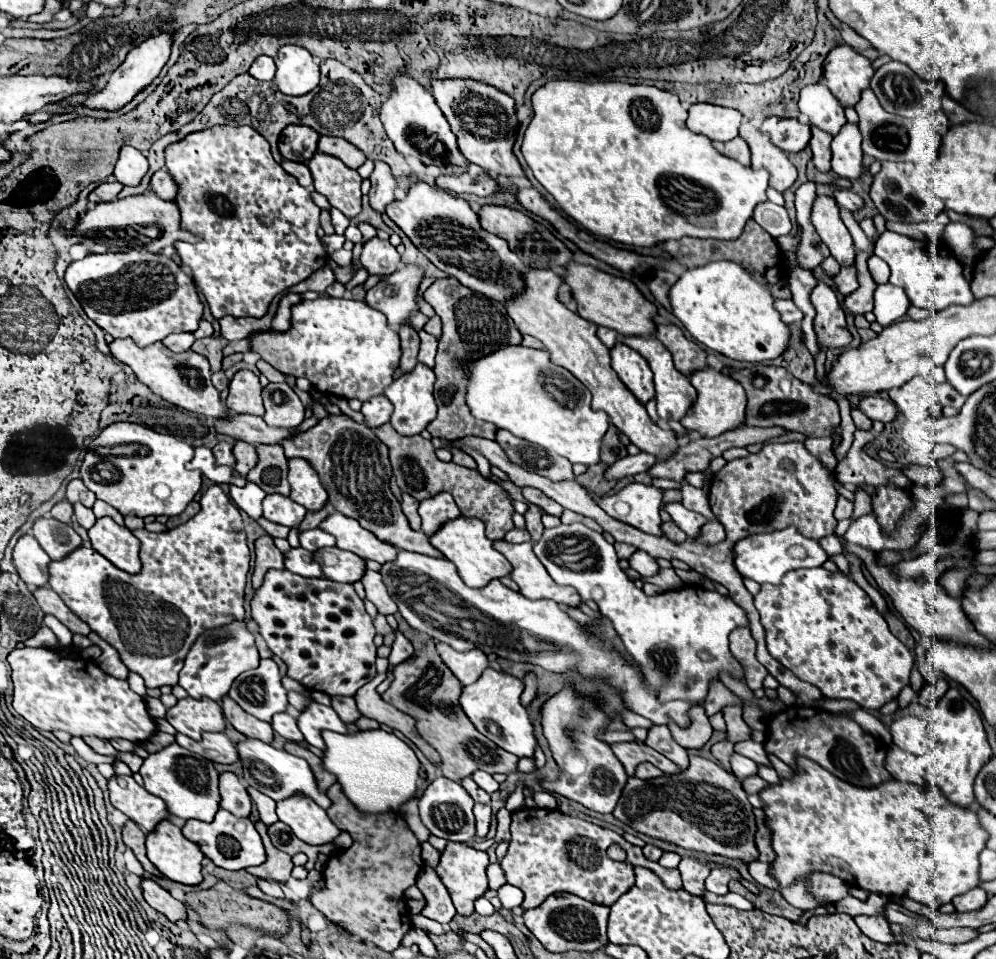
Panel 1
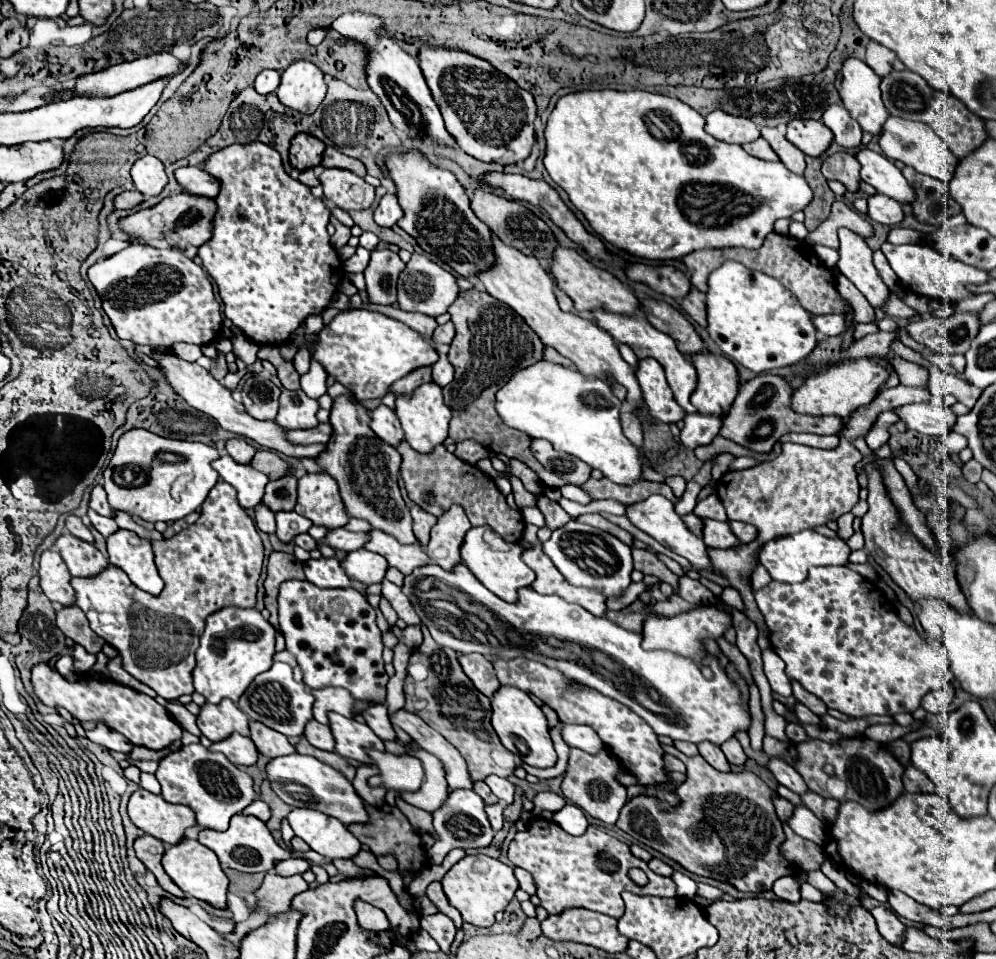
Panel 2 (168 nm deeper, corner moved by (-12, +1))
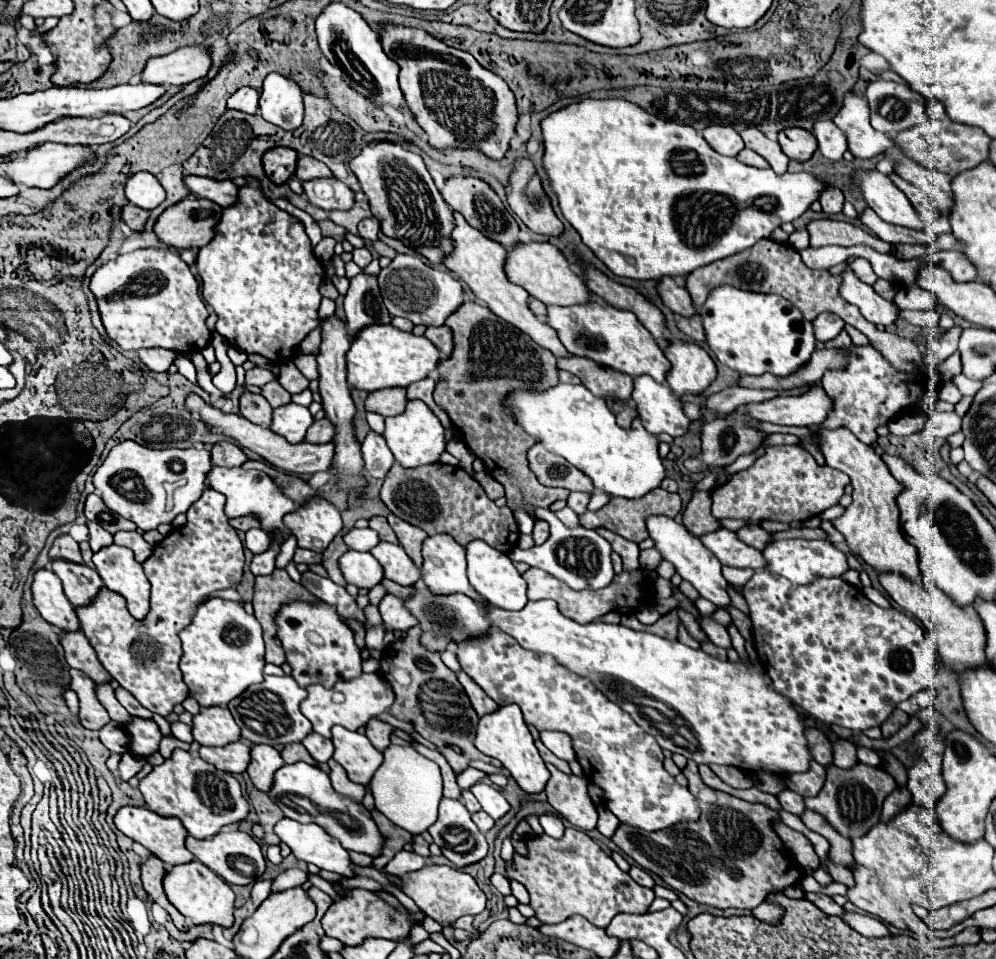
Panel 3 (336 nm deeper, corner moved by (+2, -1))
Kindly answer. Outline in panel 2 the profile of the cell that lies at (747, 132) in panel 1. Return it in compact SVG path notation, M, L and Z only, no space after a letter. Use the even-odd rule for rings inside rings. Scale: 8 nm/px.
M762 127L762 137L770 143L770 147L774 149L774 153L780 157L780 161L796 175L804 175L806 163L804 163L804 153L800 149L796 149L778 129L772 127Z

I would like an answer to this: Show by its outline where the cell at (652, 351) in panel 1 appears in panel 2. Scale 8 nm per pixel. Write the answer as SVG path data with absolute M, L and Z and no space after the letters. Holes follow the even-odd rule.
M596 309L594 311L596 315L596 325L602 327L604 331L608 331L618 343L628 343L632 347L632 351L636 353L638 359L644 359L644 357L654 357L666 371L666 379L668 379L668 385L674 393L674 399L676 403L684 403L684 401L690 401L690 395L692 391L696 389L696 383L698 383L698 375L696 375L696 369L692 363L686 361L686 357L676 349L676 343L672 341L670 335L664 335L662 331L654 329L642 315L634 315L634 317L628 317L628 315L616 315L616 313L608 313L608 311L602 311L602 309Z

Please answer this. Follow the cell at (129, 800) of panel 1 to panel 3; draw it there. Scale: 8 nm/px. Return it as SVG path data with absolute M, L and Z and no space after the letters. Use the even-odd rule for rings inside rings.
M122 807L116 817L114 817L116 827L130 837L132 841L144 845L152 855L156 855L158 859L162 859L168 865L180 865L180 863L190 863L194 861L192 853L184 847L186 841L186 829L184 825L176 819L176 817L158 817L156 813L150 813L146 807Z

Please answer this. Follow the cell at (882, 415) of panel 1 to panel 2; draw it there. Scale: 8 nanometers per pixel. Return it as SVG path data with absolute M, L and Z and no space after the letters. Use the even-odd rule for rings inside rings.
M932 401L928 403L908 403L904 407L892 409L908 429L914 429L918 433L936 435L942 437L952 429L952 423L956 421L956 415L952 409L944 405L936 405Z

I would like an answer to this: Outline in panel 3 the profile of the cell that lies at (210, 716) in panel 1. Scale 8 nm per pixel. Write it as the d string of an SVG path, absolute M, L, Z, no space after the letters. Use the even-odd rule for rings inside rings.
M226 707L200 709L200 713L194 715L192 735L194 735L194 739L196 739L200 745L228 745L228 743L240 741L240 729L238 729L234 717L228 713Z

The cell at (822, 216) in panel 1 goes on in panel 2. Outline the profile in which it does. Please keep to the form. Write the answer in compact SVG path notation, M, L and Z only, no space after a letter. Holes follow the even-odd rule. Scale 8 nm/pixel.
M842 227L838 231L840 237L840 259L838 269L842 275L846 275L870 301L872 307L880 307L884 299L888 297L888 287L882 283L874 263L872 263L872 249L866 245L866 239L858 233Z

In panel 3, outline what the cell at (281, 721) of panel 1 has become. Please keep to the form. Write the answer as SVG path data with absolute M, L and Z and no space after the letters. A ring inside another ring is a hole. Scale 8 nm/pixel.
M310 733L302 745L308 749L308 753L316 759L316 761L328 761L332 757L332 741L318 735L318 733Z

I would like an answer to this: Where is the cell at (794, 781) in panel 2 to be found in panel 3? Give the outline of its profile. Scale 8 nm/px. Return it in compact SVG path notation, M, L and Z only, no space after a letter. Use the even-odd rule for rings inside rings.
M782 791L782 793L778 795L778 801L780 801L782 809L788 811L788 813L792 813L792 815L798 815L798 817L800 817L800 815L806 811L804 799L802 799L798 793L794 793L794 791Z

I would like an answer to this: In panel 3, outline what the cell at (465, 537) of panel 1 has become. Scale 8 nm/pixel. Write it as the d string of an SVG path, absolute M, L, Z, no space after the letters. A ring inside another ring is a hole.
M472 541L466 545L466 561L468 561L468 579L470 579L472 587L490 605L500 607L500 609L508 609L508 611L518 611L528 603L528 597L526 597L528 585L522 579L522 575L516 571L514 563L508 559L506 553L492 549L484 541Z

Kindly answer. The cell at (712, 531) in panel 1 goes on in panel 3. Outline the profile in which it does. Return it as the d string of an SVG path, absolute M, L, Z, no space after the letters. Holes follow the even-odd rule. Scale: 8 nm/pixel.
M750 525L750 527L742 527L740 531L736 531L738 533L738 537L744 541L744 543L748 543L748 545L752 545L752 547L756 547L756 549L764 549L768 543L772 543L772 533L768 533L768 531L764 531L760 525Z

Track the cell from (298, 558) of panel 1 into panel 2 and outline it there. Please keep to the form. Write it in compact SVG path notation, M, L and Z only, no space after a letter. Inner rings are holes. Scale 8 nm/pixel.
M320 557L320 559L308 559L304 563L306 579L312 581L318 587L348 587L350 579L340 571L340 563L336 557Z

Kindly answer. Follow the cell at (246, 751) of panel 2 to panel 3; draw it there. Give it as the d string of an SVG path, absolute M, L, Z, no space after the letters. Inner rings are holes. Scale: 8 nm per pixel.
M242 741L224 747L200 747L200 757L226 773L244 773L250 765L250 747Z

